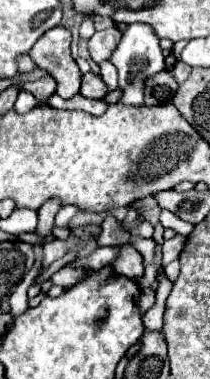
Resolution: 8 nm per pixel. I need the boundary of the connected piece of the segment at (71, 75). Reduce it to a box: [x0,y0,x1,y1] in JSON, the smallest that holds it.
[29,27,81,99]

